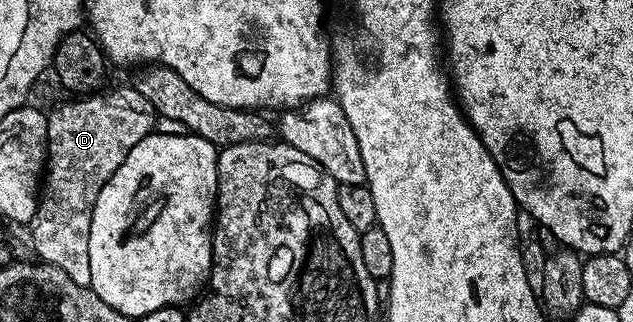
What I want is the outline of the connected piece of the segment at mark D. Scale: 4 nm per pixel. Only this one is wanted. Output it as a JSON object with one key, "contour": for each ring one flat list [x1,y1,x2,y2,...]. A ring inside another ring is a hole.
{"contour":[[136,87,117,88,114,92,102,91,100,94,85,94,73,98,70,104,54,107,48,113,47,126,48,159,44,167,43,183,40,185,40,199,37,201,31,229,33,229,33,248,44,263,55,266,84,288,91,282,91,262,89,261,89,239,91,238,91,218,99,190,123,166,123,158,131,154,134,146,139,146,143,138,154,131,155,113,151,102,137,92]]}

